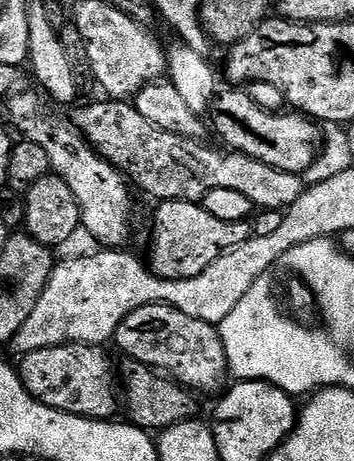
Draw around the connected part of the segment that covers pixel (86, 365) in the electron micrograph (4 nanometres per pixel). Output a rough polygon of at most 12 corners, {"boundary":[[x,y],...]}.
{"boundary":[[103,346],[37,348],[23,387],[50,410],[114,419],[117,370]]}

